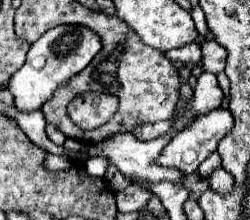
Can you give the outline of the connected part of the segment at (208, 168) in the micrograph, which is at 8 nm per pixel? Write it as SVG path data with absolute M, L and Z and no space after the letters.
M215 151L200 164L198 172L203 178L209 178L216 169L221 167L220 163L221 158Z

